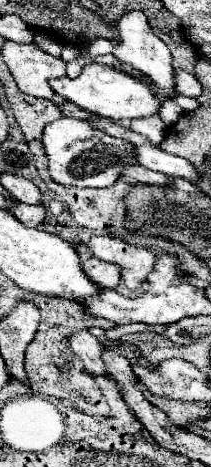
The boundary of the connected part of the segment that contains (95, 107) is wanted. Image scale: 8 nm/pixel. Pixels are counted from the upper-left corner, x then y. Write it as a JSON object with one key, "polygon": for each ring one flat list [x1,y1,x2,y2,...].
{"polygon":[[90,63,82,69,82,73,76,79,70,77,60,77,60,79,52,79,50,87,62,95,64,99,68,99,70,103,78,105,80,109,94,113,98,117,106,117,106,119,136,119,136,117,150,117,154,113,160,111,162,101,150,91,148,85,142,85,138,79,116,71,114,67,106,67,106,65,96,65]]}

